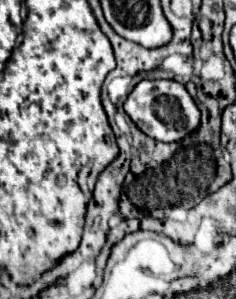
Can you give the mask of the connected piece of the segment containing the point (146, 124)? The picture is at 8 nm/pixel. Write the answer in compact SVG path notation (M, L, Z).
M142 80L130 92L124 110L142 132L158 142L176 142L190 136L200 126L200 108L184 84L174 80Z

